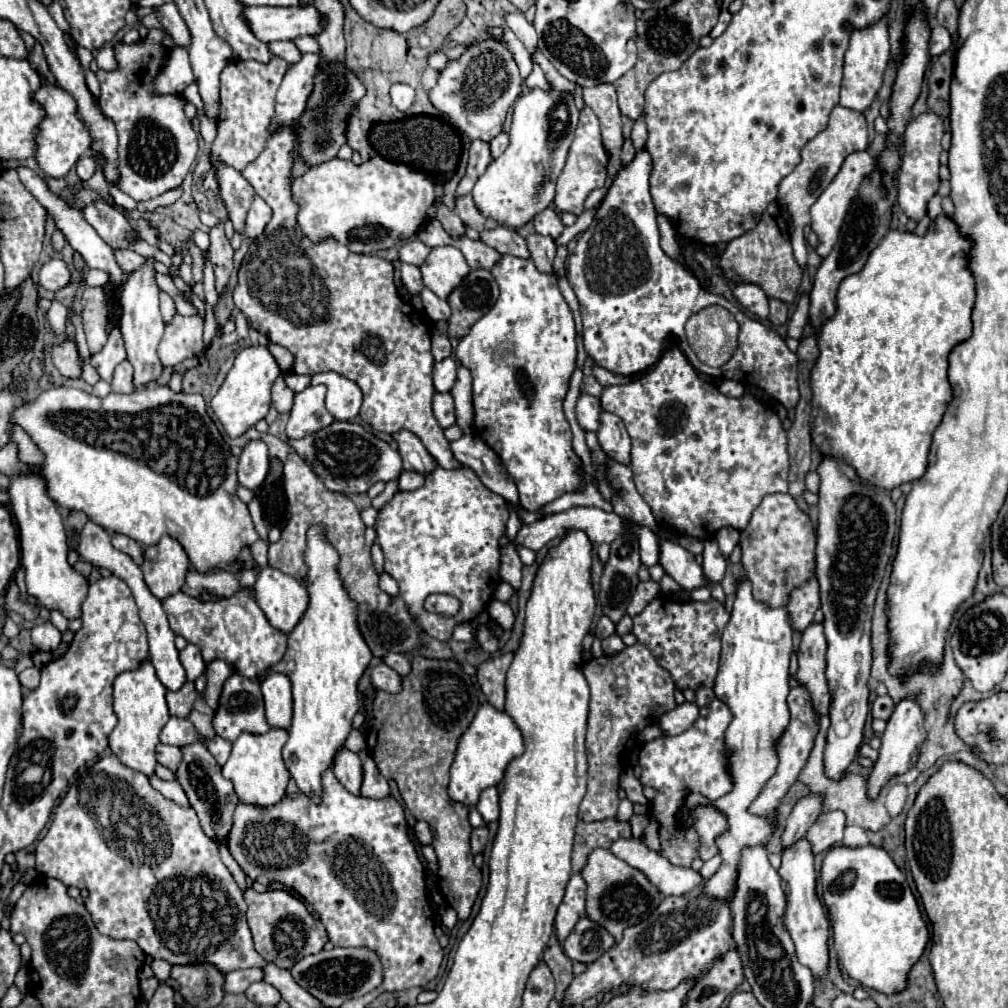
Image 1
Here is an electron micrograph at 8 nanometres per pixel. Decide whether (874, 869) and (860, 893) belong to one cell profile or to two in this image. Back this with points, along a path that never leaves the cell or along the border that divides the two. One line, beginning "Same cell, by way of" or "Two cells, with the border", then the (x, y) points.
Same cell, by way of (871, 882)

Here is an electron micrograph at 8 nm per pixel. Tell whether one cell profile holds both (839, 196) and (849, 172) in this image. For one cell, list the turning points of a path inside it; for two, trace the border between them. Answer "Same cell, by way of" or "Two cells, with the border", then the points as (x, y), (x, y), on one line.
Same cell, by way of (839, 184)

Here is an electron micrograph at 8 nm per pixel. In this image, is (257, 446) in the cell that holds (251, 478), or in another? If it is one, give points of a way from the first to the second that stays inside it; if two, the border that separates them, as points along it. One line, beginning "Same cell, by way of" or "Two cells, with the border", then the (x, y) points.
Same cell, by way of (252, 477)

